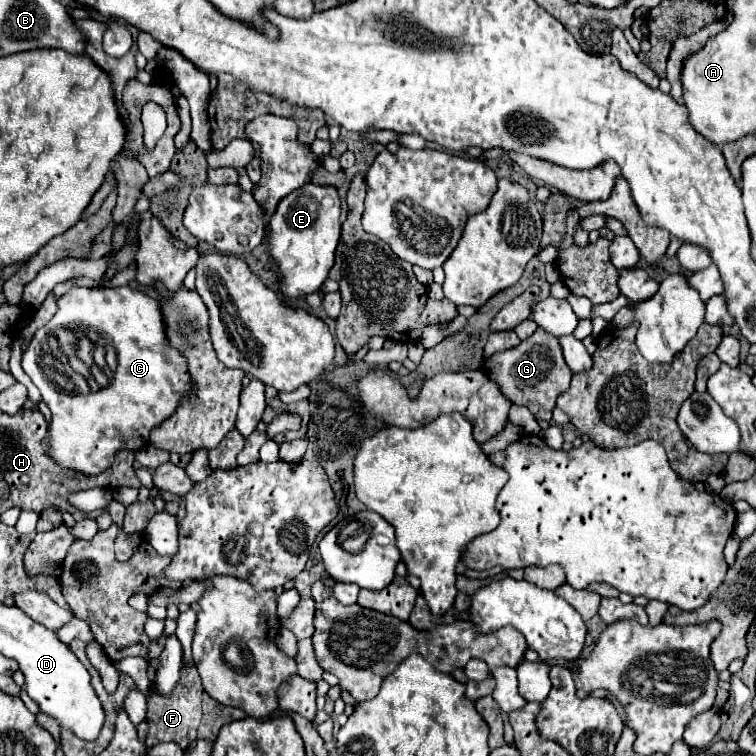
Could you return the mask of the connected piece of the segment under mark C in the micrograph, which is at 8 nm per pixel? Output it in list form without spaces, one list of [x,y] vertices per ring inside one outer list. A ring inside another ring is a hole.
[[[130,286],[72,288],[58,300],[54,318],[44,328],[36,330],[22,352],[20,364],[52,412],[52,422],[48,428],[50,446],[44,450],[44,454],[62,468],[84,476],[98,476],[110,468],[116,452],[120,450],[136,452],[146,446],[152,428],[168,420],[182,400],[188,398],[194,386],[194,380],[188,372],[188,360],[184,360],[180,350],[168,344],[160,302],[142,290],[132,290]],[[72,322],[90,326],[96,332],[108,336],[118,354],[114,380],[98,392],[86,396],[58,392],[56,386],[44,376],[40,366],[42,340],[46,340],[48,332],[54,328]]]

